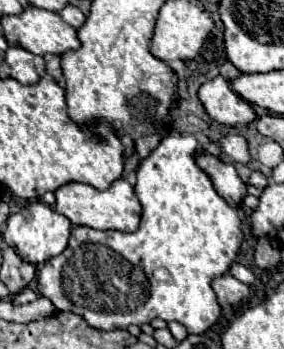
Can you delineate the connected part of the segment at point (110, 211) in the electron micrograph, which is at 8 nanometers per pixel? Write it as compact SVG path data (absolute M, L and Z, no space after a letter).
M123 178L115 180L107 190L97 190L89 184L69 182L61 186L57 192L55 210L71 220L73 226L89 226L95 230L119 230L119 232L135 232L141 222L141 204L135 196L135 190Z

